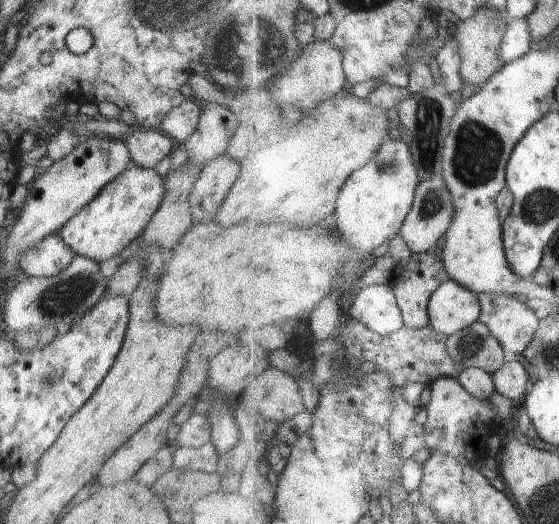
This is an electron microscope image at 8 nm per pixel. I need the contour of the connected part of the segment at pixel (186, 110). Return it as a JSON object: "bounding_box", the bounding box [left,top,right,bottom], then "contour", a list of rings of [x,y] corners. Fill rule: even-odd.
{"bounding_box":[160,99,202,145],"contour":[[[196,99],[184,100],[182,105],[174,107],[162,120],[160,130],[171,136],[179,145],[186,143],[190,136],[197,130],[197,125],[202,113],[202,104]]]}

